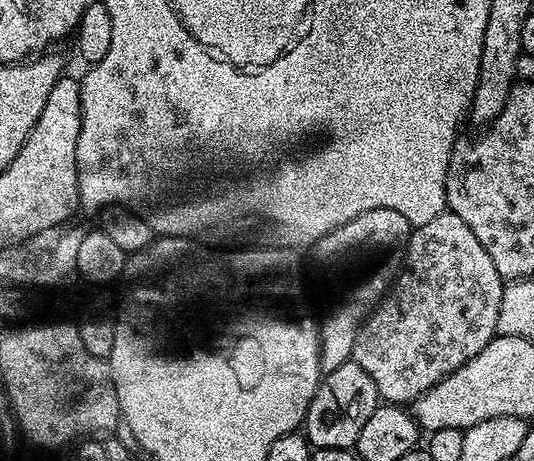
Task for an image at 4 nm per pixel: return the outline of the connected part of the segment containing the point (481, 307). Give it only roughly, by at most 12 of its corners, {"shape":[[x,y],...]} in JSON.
{"shape":[[446,209],[352,362],[412,404],[498,334],[505,283]]}

